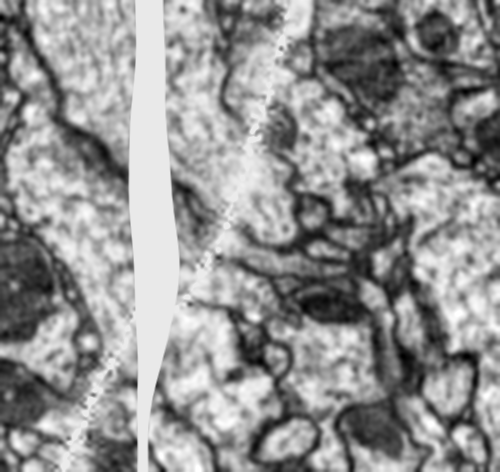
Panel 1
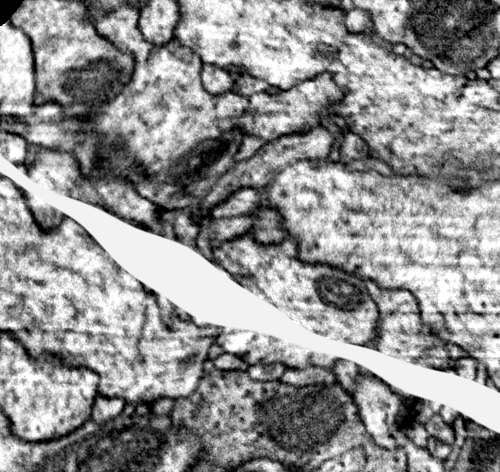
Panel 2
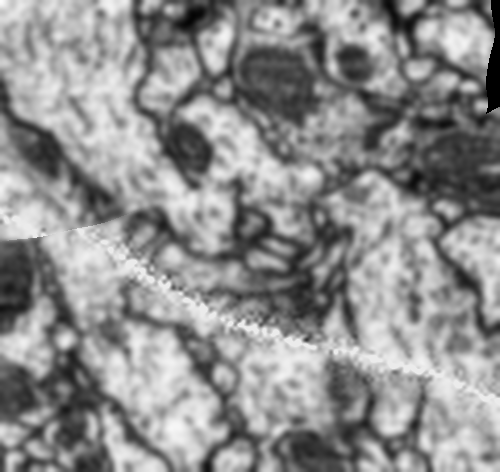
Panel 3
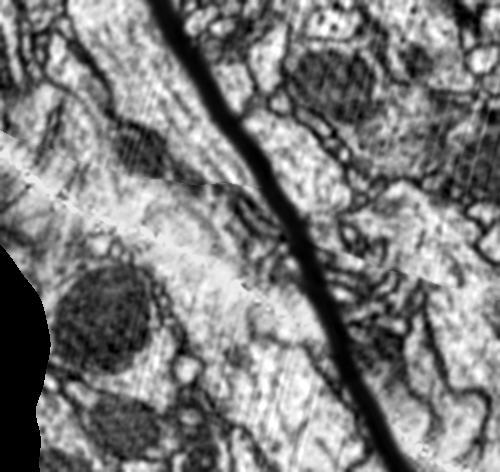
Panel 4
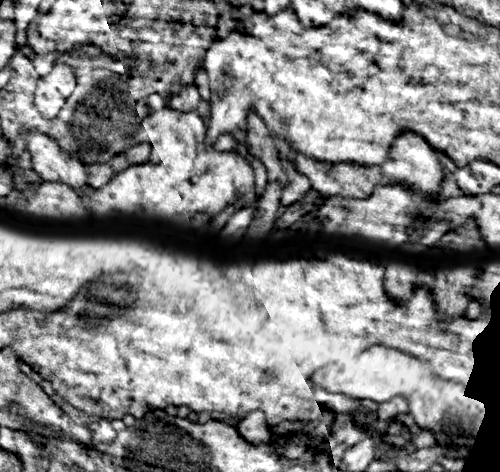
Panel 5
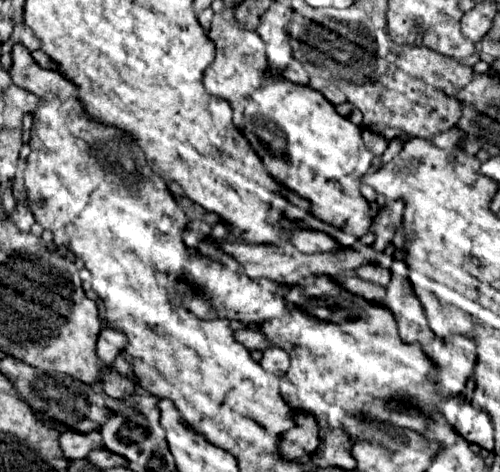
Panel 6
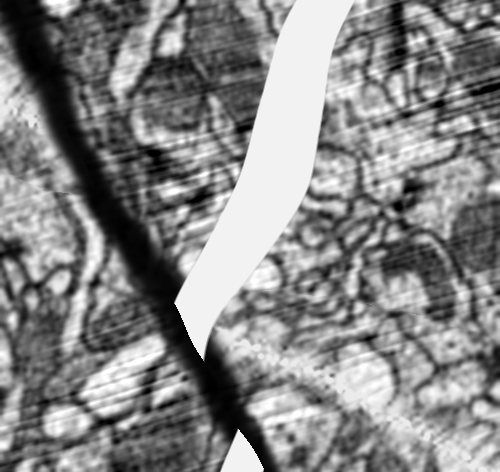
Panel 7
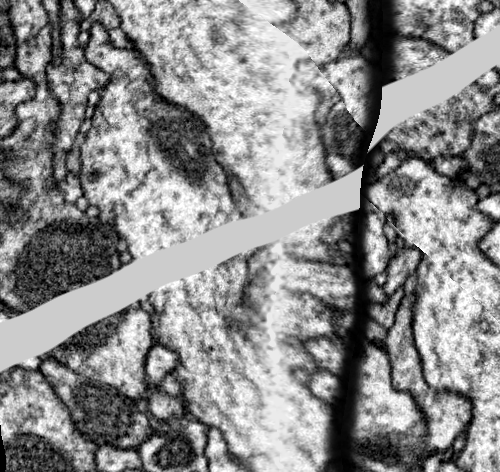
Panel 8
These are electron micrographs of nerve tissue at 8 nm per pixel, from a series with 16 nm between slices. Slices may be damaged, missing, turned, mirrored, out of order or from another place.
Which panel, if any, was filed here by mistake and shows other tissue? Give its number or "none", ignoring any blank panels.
7

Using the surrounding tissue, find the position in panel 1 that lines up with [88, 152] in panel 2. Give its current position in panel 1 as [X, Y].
[409, 385]

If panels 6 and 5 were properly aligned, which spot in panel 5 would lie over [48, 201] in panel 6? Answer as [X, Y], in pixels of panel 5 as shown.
[102, 397]

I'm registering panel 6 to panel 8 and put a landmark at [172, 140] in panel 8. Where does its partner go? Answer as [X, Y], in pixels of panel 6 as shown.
[109, 159]

